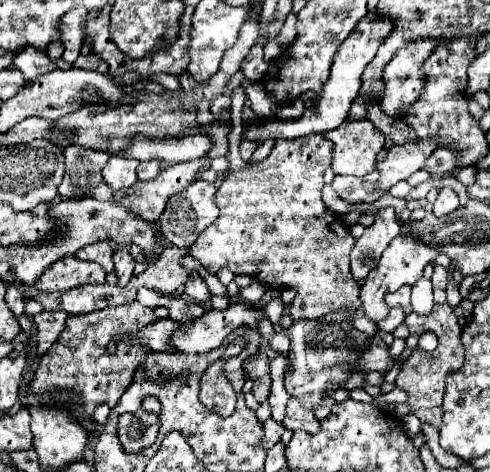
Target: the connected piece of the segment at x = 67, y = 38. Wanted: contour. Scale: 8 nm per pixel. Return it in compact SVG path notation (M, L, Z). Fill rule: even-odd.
M78 7L78 9L72 9L70 13L64 15L62 23L60 23L60 31L62 31L62 43L64 43L64 55L62 59L68 61L68 63L74 63L80 55L80 49L82 49L82 41L84 41L84 35L82 35L82 21L86 19L86 9L84 7Z

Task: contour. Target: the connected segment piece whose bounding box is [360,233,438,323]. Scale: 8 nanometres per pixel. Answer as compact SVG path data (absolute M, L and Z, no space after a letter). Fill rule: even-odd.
M398 235L390 241L390 247L384 251L382 259L378 261L378 267L374 267L374 271L370 271L370 275L366 277L366 285L360 291L360 299L362 299L362 307L364 313L374 321L382 321L388 315L388 305L384 301L386 291L396 291L402 285L414 285L420 277L422 271L428 263L432 263L438 257L438 251L434 251L434 247L424 247L424 243L418 243L418 239L414 239L414 235Z

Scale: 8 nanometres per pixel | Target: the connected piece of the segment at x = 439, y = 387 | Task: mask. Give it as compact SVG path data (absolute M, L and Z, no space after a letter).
M446 303L434 305L430 315L410 313L410 315L406 315L404 323L408 325L410 333L422 335L426 331L432 331L438 335L438 347L432 353L412 353L396 379L396 385L408 393L410 413L416 415L420 421L430 421L438 427L442 423L442 391L444 391L446 375L450 371L458 371L462 367L462 361L464 361L464 347L460 341L462 327L458 325L458 319L454 315L452 307Z

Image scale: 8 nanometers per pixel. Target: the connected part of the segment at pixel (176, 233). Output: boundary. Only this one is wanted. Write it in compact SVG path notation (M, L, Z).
M196 181L170 199L162 213L160 229L172 245L180 249L190 247L194 239L216 221L218 207L214 193L216 187L212 183Z

